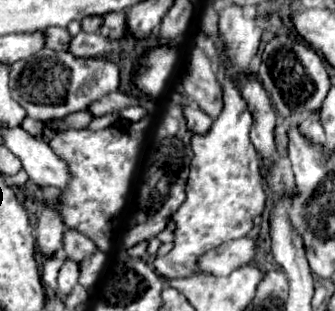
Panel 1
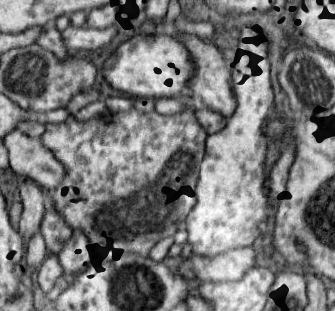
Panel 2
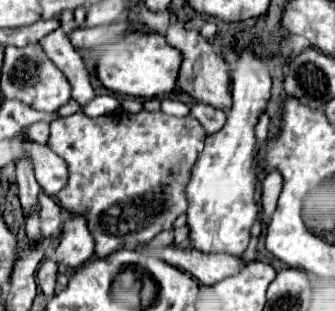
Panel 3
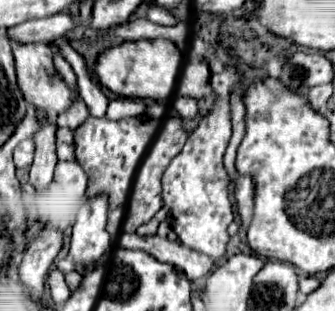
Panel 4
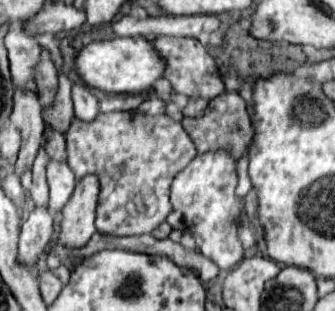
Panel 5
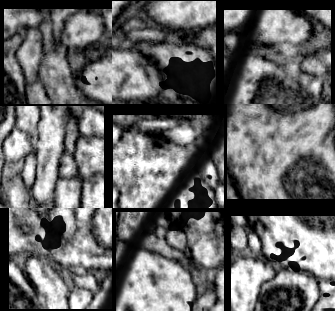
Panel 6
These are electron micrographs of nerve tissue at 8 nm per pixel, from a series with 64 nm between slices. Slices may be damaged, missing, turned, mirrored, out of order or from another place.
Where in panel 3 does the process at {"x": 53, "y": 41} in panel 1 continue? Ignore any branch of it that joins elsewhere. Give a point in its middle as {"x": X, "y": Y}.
{"x": 62, "y": 54}

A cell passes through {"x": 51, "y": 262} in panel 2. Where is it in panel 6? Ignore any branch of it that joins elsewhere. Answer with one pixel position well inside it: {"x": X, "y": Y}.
{"x": 80, "y": 300}

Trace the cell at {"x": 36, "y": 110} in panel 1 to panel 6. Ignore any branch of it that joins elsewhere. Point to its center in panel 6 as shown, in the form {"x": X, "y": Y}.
{"x": 29, "y": 55}

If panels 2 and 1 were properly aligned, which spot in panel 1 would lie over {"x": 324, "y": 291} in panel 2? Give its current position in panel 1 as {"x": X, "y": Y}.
{"x": 310, "y": 287}

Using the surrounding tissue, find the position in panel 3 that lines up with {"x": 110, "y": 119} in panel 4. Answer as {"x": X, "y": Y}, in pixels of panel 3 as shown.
{"x": 96, "y": 114}

